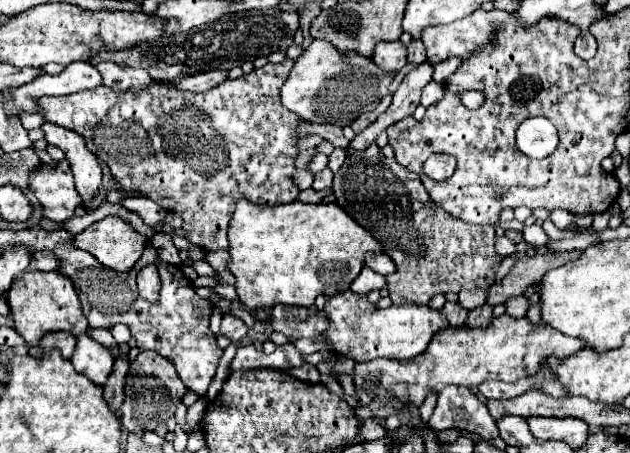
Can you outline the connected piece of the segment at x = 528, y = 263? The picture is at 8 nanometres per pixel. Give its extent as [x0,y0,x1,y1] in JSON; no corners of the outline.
[488,252,578,306]

